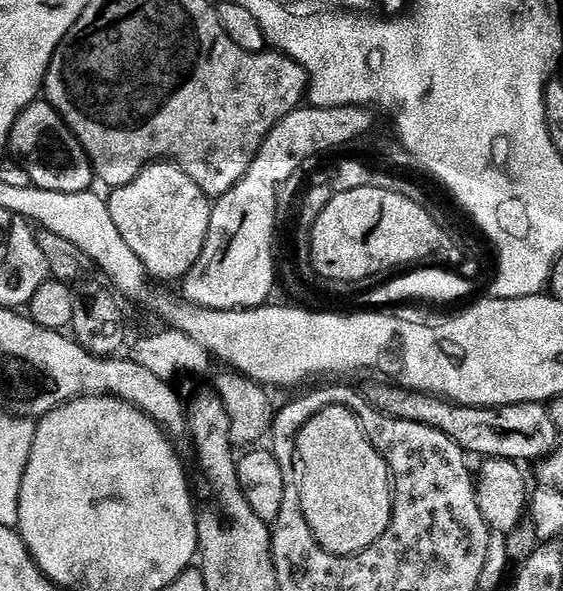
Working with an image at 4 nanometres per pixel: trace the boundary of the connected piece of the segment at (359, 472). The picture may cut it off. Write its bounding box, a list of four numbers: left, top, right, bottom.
[294,406,393,557]

